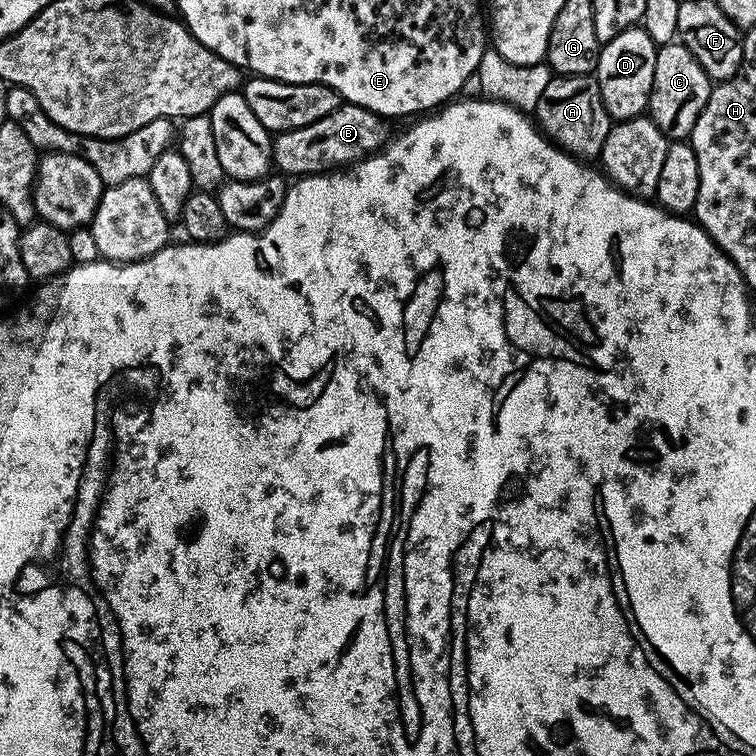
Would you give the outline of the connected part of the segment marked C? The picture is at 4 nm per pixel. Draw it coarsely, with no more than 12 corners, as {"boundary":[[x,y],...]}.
{"boundary":[[684,44],[656,49],[651,116],[688,140],[714,81]]}

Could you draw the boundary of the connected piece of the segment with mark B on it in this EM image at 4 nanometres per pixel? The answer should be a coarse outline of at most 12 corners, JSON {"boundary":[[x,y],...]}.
{"boundary":[[342,102],[279,133],[272,163],[299,178],[350,166],[390,139],[389,121]]}

